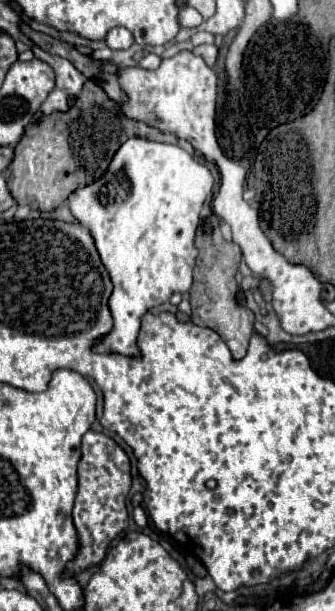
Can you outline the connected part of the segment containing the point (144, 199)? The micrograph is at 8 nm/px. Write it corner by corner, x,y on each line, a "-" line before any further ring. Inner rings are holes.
130,138
120,146
120,150
114,154
108,174
102,180
96,180
94,184
76,190
68,198
68,208
72,210
74,218
90,230
96,250
100,254
100,260
104,262
104,268
108,270
108,276
112,278
114,290
108,300
108,308
114,320
112,330
92,346
94,352
116,352
130,358
140,356
138,348
138,332
142,326
142,316
164,302
170,300
172,294
184,294
192,286
192,270
196,262
196,246
194,246
194,234
198,226
198,214
204,204
204,200
210,196
214,186
214,178
210,170
196,162
186,150
174,144
160,144
150,142
142,138

